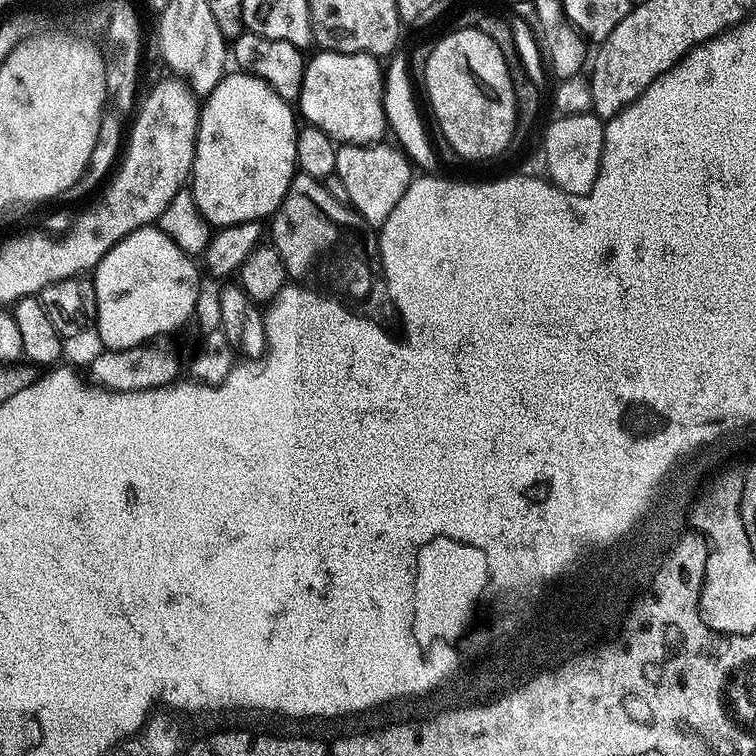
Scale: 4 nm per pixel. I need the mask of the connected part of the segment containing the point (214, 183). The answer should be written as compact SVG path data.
M239 70L229 71L218 82L218 86L214 86L214 90L208 93L200 108L200 125L196 131L196 157L192 163L192 175L190 177L190 200L194 205L195 211L202 213L208 220L209 225L215 226L217 229L229 228L232 224L241 224L247 220L263 221L275 213L276 208L280 205L282 198L286 194L286 190L290 186L292 177L297 175L298 172L296 167L298 123L296 124L296 120L298 121L297 113L289 101L281 98L266 82L262 82L262 78L250 76L246 72Z

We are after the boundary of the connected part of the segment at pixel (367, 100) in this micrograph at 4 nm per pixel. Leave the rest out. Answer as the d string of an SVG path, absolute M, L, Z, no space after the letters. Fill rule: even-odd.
M317 51L317 56L307 61L304 66L302 90L298 101L298 112L304 116L311 127L322 130L340 144L371 144L379 141L386 132L384 118L383 94L384 77L382 64L375 56L367 56L364 52L330 52Z

